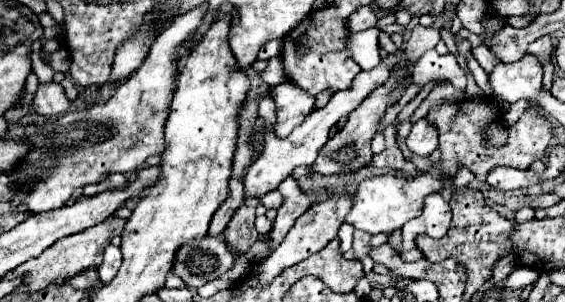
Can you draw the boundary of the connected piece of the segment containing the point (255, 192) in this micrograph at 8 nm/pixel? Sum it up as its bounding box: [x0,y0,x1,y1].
[243,65,391,199]

